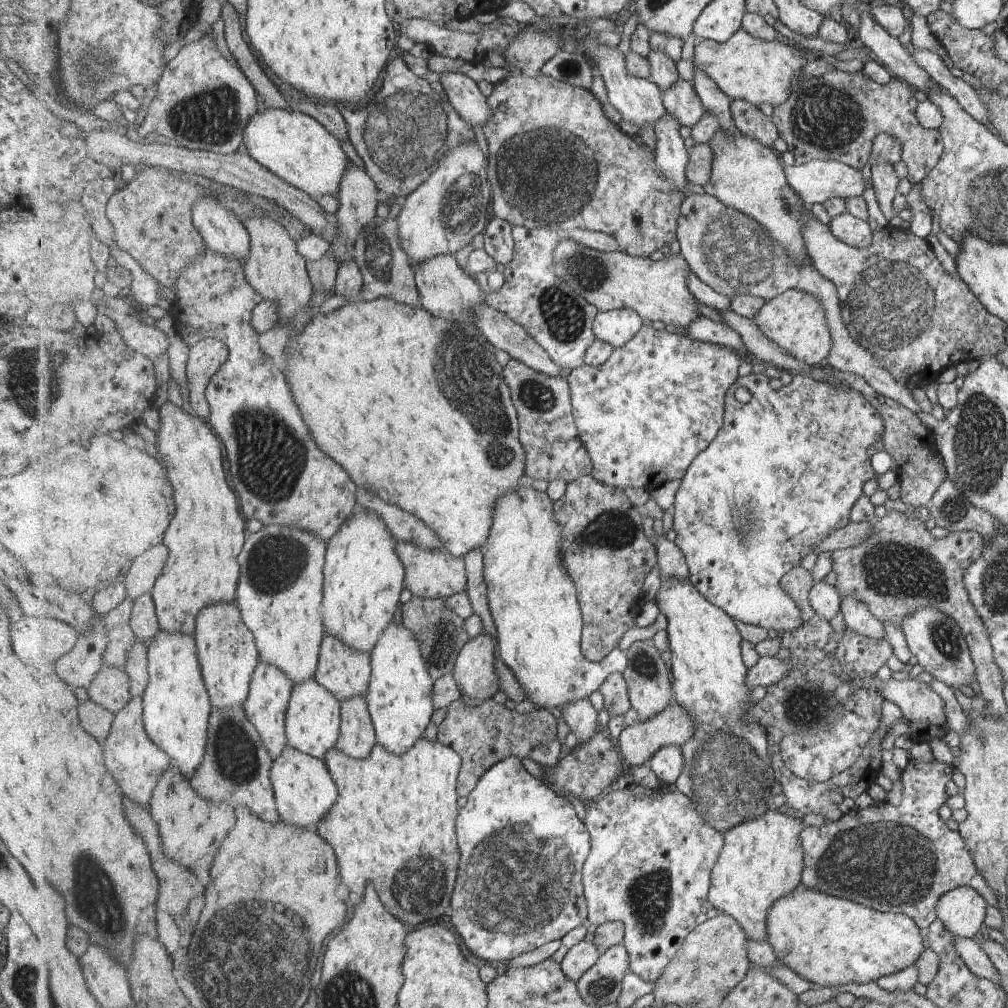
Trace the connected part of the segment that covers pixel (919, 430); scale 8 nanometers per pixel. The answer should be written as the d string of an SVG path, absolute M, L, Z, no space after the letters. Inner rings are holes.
M831 368L831 374L842 385L863 393L864 397L881 413L884 432L879 448L889 454L892 460L892 467L900 475L898 478L900 483L899 500L903 504L907 504L907 506L913 506L915 509L919 508L919 506L926 507L939 484L945 480L945 477L950 476L950 472L947 470L947 463L937 450L933 431L925 428L916 413L877 392L873 385L869 384L869 381L862 376L853 376L853 374L844 373L835 368Z

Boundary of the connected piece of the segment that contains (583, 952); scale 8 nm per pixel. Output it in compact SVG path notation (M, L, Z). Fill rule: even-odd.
M580 941L571 947L561 964L565 974L577 982L587 969L590 969L601 956L601 950L594 941Z

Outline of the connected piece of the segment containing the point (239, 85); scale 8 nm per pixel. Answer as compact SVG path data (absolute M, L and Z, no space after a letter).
M209 34L183 46L178 54L166 64L158 84L157 95L149 103L147 117L137 131L141 138L147 136L149 132L157 132L166 138L175 140L182 147L222 155L235 154L241 148L249 121L257 112L257 91L252 81L239 68L237 60L235 58L227 60L217 50L215 41Z

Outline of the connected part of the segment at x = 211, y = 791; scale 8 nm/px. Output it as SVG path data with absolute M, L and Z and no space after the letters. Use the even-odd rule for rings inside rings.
M243 705L215 709L210 715L209 740L203 763L190 779L193 788L204 798L214 803L229 803L234 809L249 806L265 822L279 822L276 793L274 792L271 770L274 759L265 746L260 732L249 720Z

